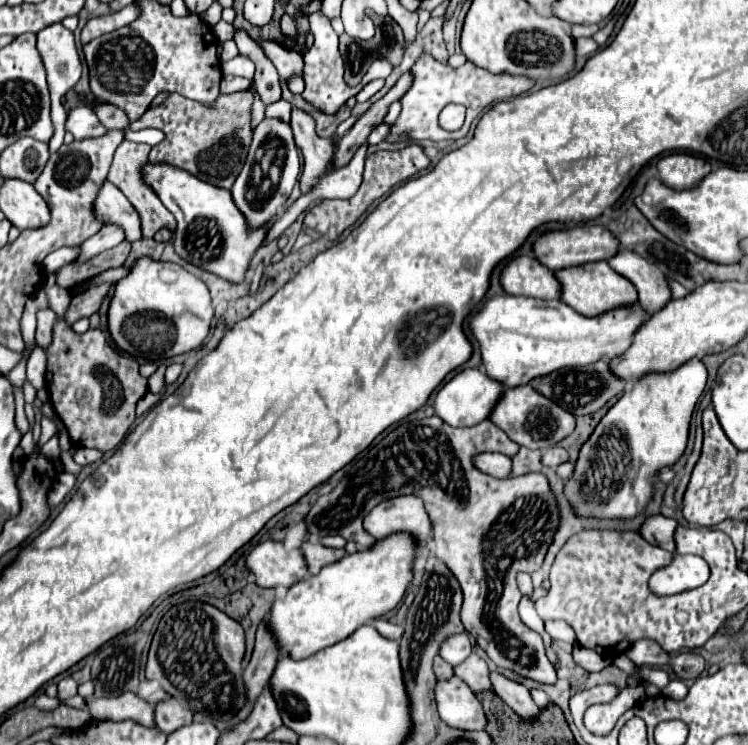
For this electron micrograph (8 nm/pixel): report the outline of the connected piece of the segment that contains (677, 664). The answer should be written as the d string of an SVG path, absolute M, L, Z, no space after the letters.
M683 651L671 657L671 667L679 679L697 679L705 667L705 661L695 651Z

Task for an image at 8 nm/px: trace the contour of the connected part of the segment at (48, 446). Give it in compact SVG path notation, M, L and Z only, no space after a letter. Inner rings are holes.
M58 432L45 445L43 445L41 452L49 460L57 460L60 457L61 449L59 446Z

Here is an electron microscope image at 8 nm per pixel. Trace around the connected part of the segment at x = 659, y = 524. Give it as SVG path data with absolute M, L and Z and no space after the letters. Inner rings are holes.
M653 515L647 519L647 523L641 527L641 535L651 543L667 551L675 551L675 531L679 523L675 519Z

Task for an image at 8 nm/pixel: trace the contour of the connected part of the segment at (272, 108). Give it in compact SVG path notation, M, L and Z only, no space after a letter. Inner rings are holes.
M282 98L277 102L274 102L271 105L267 105L265 107L266 117L281 117L284 118L286 123L290 123L290 115L291 104Z

